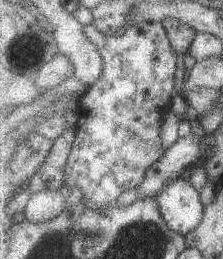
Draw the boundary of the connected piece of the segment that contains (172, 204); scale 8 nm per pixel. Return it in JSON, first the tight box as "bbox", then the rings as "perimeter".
{"bbox":[157,179,207,237],"perimeter":[[[188,179],[170,182],[157,198],[166,221],[186,237],[205,220],[207,205],[202,192]]]}

